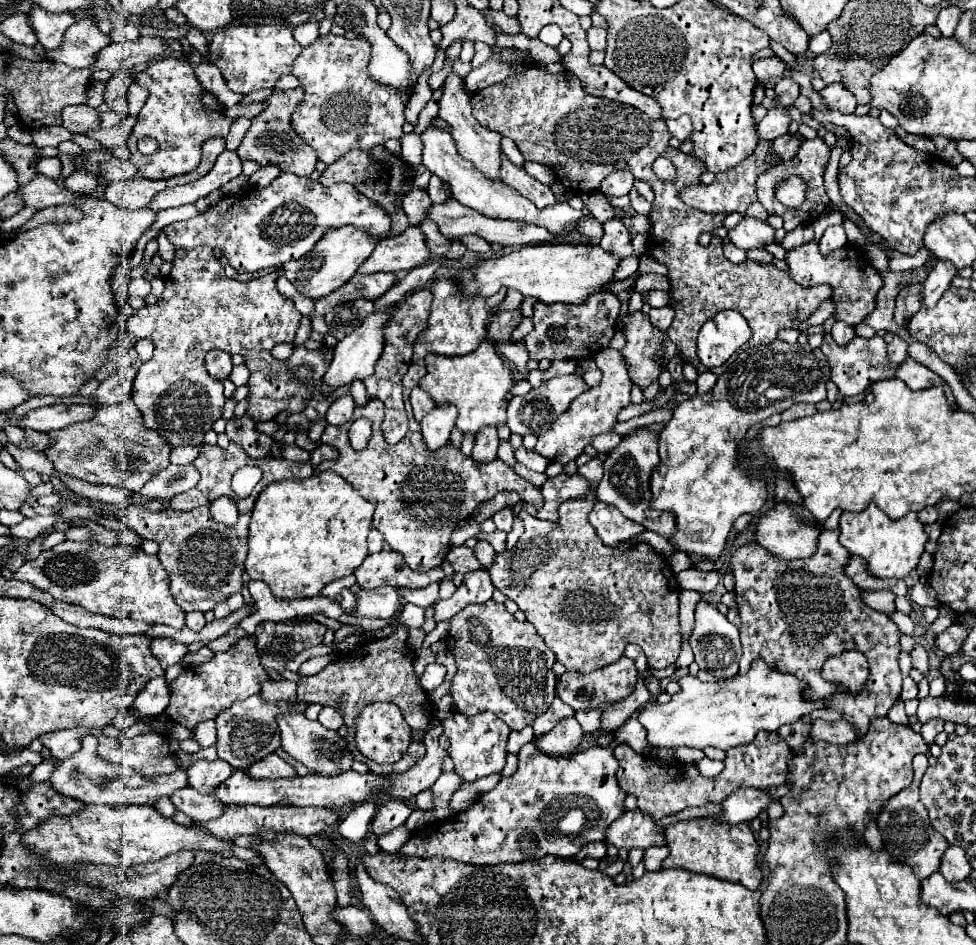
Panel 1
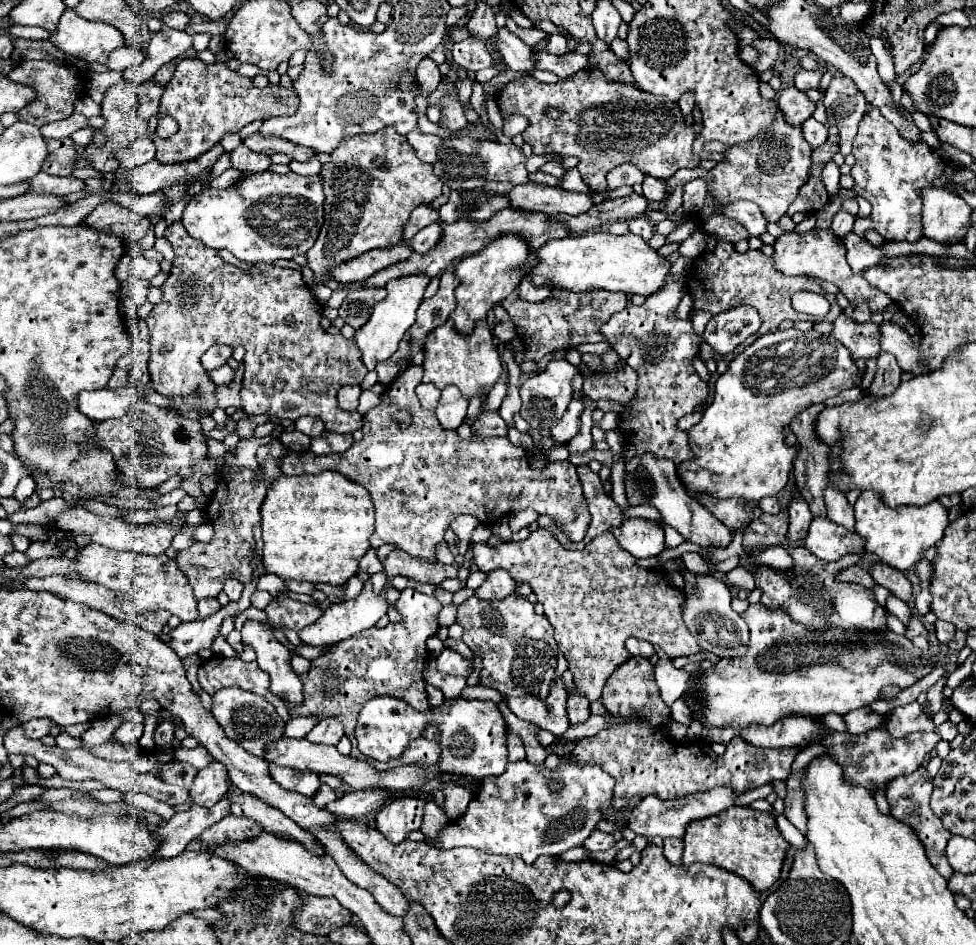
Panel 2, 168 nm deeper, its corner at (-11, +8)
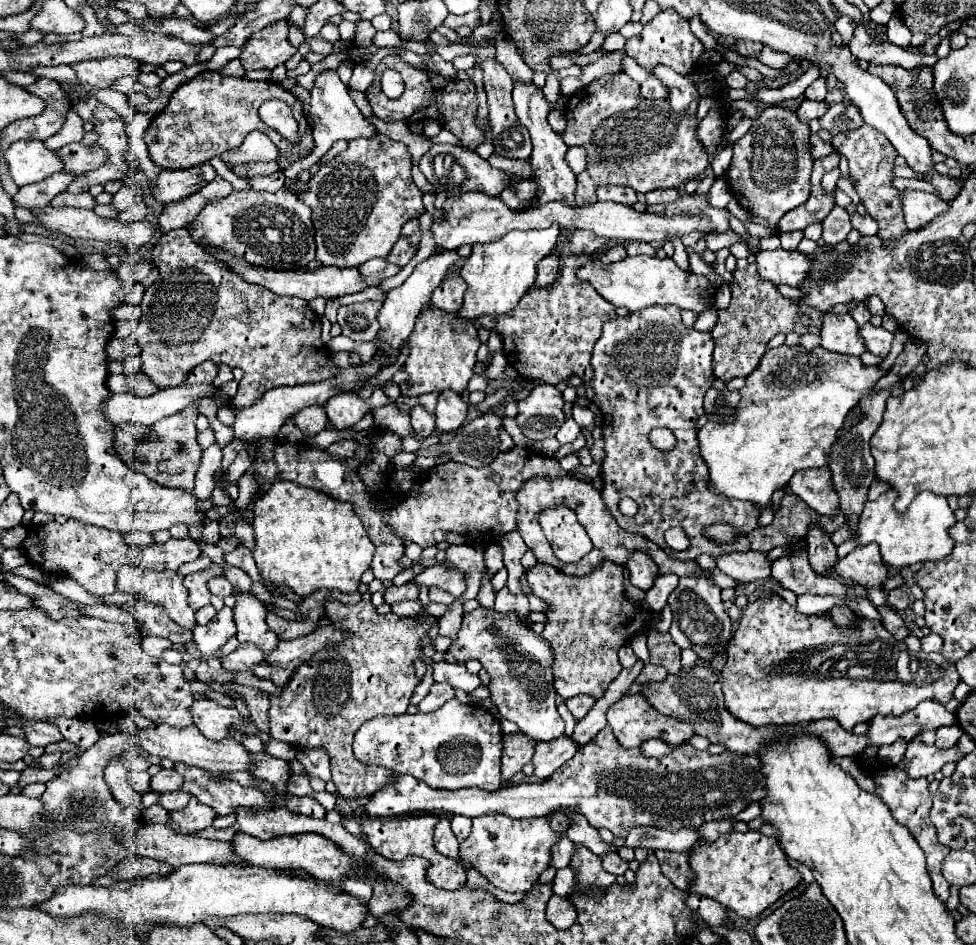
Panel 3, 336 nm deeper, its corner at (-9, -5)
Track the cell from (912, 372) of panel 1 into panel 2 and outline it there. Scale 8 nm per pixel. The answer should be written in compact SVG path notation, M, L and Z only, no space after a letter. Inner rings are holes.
M885 321L879 325L879 331L881 331L881 351L895 355L903 371L911 371L913 375L927 373L925 365L919 359L919 345L915 345L909 339L905 329L901 329L891 321Z

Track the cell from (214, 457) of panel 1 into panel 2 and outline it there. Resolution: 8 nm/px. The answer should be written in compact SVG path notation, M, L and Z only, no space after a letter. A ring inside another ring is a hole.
M273 441L269 445L259 447L257 461L259 461L259 469L263 471L261 479L257 479L257 473L253 469L243 469L241 473L229 473L229 485L227 485L227 475L221 477L217 491L207 505L207 517L215 527L213 541L211 543L195 543L195 545L177 553L177 565L189 579L197 599L217 597L227 579L237 577L241 583L251 581L249 561L251 561L251 553L255 549L253 525L255 525L255 521L261 519L259 507L265 499L267 487L277 477L281 477L277 459L283 457L283 451L285 451L285 445L281 441Z

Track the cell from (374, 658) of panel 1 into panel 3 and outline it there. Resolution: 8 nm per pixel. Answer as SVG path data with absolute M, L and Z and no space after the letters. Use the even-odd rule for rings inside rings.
M329 600L325 608L333 624L349 630L353 638L317 652L313 660L295 670L287 688L271 698L271 736L295 748L327 748L331 756L331 780L337 786L337 794L343 798L371 798L373 792L381 790L385 784L395 784L399 774L389 768L377 772L357 762L351 750L353 736L369 718L407 712L411 694L419 684L413 662L423 654L421 638L437 624L437 618L423 614L425 610L413 618L393 612L379 616L375 606L363 600L357 604Z

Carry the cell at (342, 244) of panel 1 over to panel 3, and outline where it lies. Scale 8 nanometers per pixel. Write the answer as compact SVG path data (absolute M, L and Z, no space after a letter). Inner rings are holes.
M377 134L377 138L349 140L349 146L339 152L329 164L321 166L319 172L309 180L309 190L299 198L313 208L313 224L317 228L317 260L325 266L361 266L371 258L385 258L393 244L401 236L401 228L407 220L417 218L425 212L421 202L421 190L411 178L411 154L405 144Z

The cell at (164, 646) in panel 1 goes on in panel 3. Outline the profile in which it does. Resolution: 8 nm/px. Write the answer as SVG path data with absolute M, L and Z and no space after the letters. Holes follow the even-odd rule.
M227 606L219 610L209 624L193 628L193 642L197 644L197 650L201 652L203 658L213 656L233 636L235 636L235 620L233 610Z

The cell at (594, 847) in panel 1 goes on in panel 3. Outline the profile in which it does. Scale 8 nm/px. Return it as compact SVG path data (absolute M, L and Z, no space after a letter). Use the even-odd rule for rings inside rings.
M607 852L605 856L601 856L603 860L603 868L615 876L624 875L625 870L629 868L629 863L625 862L617 852Z

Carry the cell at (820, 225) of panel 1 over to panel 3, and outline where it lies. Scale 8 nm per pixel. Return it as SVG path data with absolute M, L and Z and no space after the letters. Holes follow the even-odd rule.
M851 214L853 228L859 230L863 236L875 236L877 234L877 222L871 216L861 216L861 214Z

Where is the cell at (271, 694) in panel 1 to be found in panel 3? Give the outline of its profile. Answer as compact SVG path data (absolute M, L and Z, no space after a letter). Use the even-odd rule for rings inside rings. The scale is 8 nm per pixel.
M237 590L233 594L237 598L237 606L233 610L237 624L237 640L241 644L243 642L255 644L257 648L261 648L261 652L265 652L265 658L269 658L269 652L277 648L279 638L265 624L267 608L253 596L239 594Z

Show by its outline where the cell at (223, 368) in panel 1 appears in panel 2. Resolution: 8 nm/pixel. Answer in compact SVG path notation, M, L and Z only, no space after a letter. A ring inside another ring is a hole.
M213 345L207 353L203 353L201 357L201 365L211 371L215 367L221 367L227 363L227 359L233 355L233 349L231 347L223 347L223 345Z

